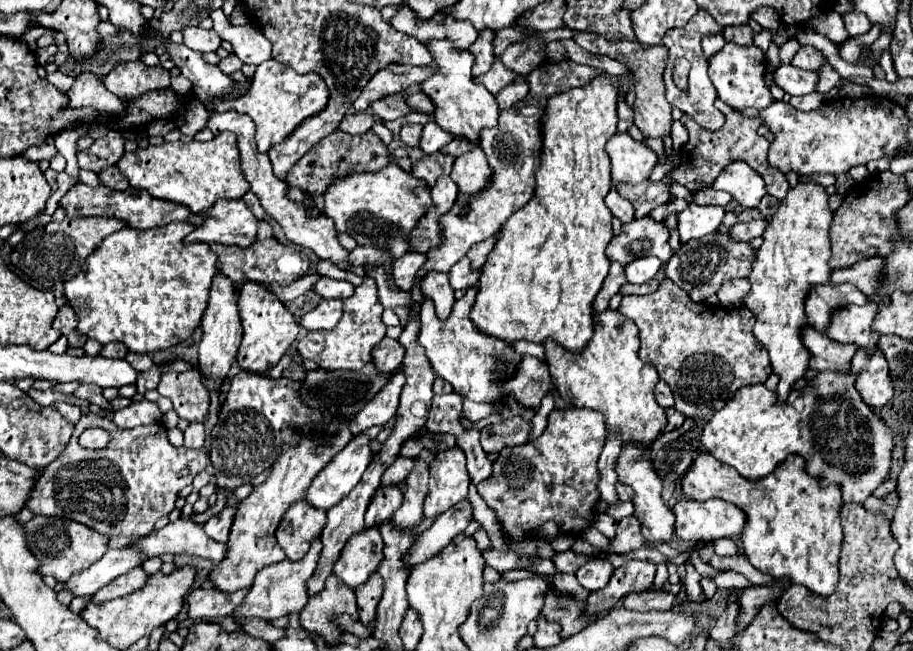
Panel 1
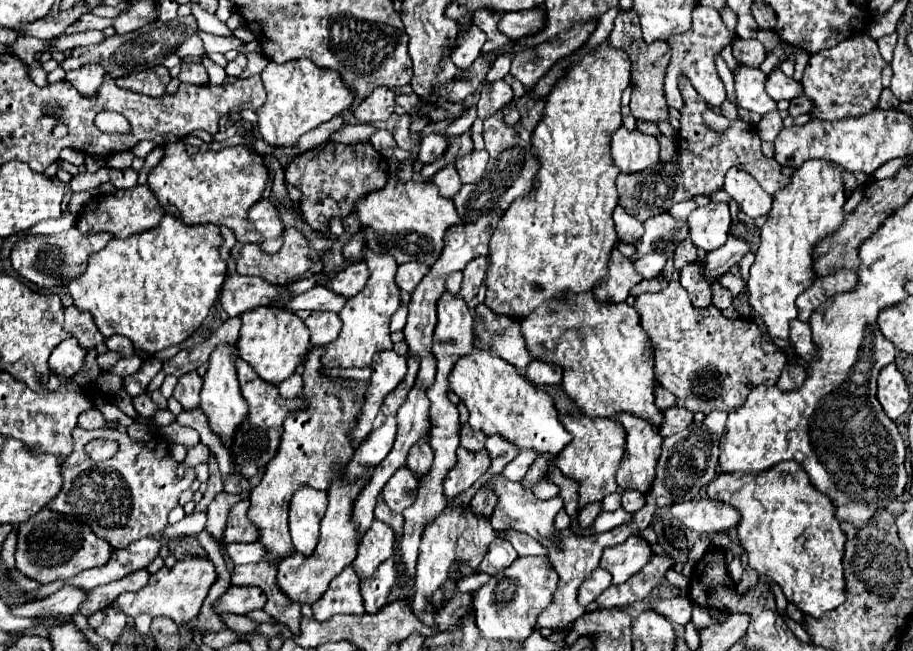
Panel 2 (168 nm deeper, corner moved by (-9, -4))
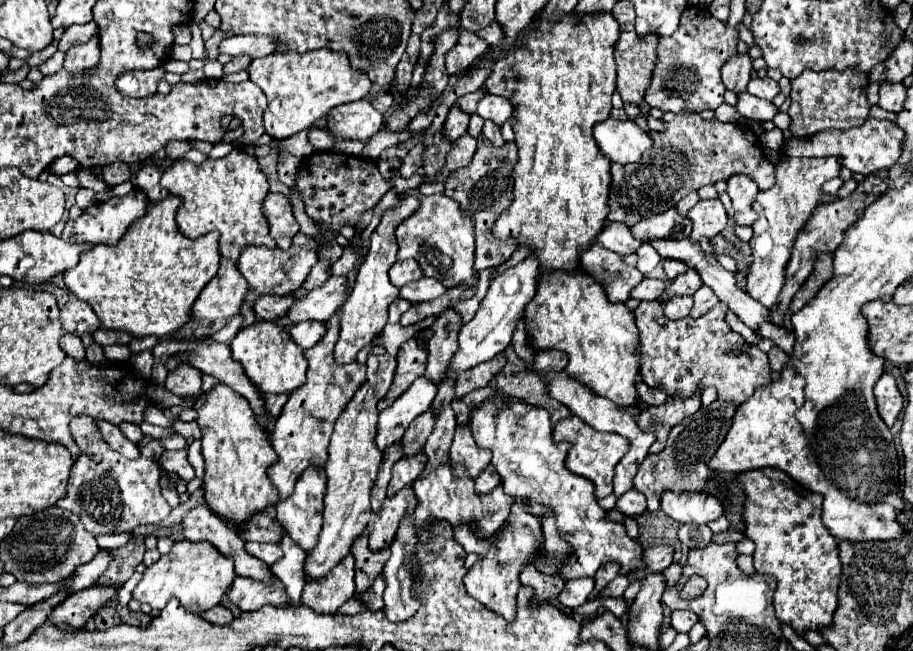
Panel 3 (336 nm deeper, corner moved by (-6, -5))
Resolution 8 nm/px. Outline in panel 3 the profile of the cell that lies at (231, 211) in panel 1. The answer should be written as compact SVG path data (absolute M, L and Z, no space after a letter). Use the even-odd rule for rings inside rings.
M267 194L263 202L263 216L269 224L269 234L281 250L291 246L293 234L299 232L299 224L291 212L291 204L283 194Z

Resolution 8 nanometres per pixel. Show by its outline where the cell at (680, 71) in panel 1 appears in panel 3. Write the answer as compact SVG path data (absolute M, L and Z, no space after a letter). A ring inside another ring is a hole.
M665 112L665 132L651 132L653 148L641 156L641 162L629 166L611 164L611 194L609 220L625 222L629 228L643 218L651 218L673 208L689 192L701 186L727 180L731 174L753 178L759 190L767 190L775 182L775 166L767 162L761 140L745 124L705 120L697 112L673 114Z

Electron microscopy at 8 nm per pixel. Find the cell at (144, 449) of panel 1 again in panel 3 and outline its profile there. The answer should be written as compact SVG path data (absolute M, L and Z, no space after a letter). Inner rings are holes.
M89 416L73 418L69 428L73 440L81 448L81 454L73 462L67 494L57 500L59 508L77 514L93 536L129 532L137 526L159 524L169 516L171 506L161 494L161 466L157 460L147 456L127 460L119 452L111 450L97 434Z

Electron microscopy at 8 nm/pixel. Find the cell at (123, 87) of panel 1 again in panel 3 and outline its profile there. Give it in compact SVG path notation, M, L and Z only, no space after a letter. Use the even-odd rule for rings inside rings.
M157 66L153 70L131 70L121 74L115 84L123 96L147 98L157 92L157 84L163 78L163 74L165 74L163 66Z

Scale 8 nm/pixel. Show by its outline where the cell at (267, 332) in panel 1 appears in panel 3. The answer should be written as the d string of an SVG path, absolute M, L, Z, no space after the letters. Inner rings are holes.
M259 320L247 328L241 328L231 342L231 354L241 362L245 374L263 394L281 394L293 392L297 386L305 382L307 360L303 356L303 348L293 342L285 326L269 320Z

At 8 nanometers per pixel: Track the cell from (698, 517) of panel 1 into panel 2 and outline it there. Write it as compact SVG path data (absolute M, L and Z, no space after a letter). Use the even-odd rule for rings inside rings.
M712 499L674 503L670 511L692 531L708 533L708 535L728 531L736 527L740 521L740 513L732 505L722 503L722 501L718 503Z

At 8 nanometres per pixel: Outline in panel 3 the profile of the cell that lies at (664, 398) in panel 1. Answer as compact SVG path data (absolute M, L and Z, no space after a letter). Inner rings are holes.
M639 382L637 384L637 392L639 392L639 398L647 404L647 406L659 406L667 400L667 394L663 390L657 390L657 388L651 388L647 386L645 382Z

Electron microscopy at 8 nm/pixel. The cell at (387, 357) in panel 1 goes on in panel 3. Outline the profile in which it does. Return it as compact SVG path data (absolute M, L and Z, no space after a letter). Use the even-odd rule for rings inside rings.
M371 354L367 358L367 380L365 384L355 392L353 400L343 410L341 418L335 422L335 432L329 442L329 458L325 464L327 474L327 490L325 490L325 510L323 510L323 530L319 534L319 542L313 550L307 552L303 562L303 572L311 580L319 580L327 576L349 552L353 542L363 534L369 522L371 506L369 506L369 494L373 488L373 482L377 478L379 464L383 460L383 454L375 448L375 426L377 426L377 404L387 394L393 374L395 374L395 358L389 354L375 356Z

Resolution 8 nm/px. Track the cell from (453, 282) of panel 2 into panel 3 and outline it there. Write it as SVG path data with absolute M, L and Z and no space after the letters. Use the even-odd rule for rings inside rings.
M421 278L417 282L411 282L409 286L403 286L399 296L417 304L417 302L427 302L427 300L433 300L437 296L441 296L447 288L443 286L441 280L437 278Z

